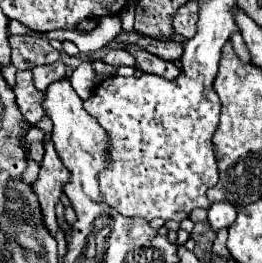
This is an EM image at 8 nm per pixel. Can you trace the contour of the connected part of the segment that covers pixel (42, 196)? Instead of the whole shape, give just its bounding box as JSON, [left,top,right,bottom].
[33,141,69,235]

